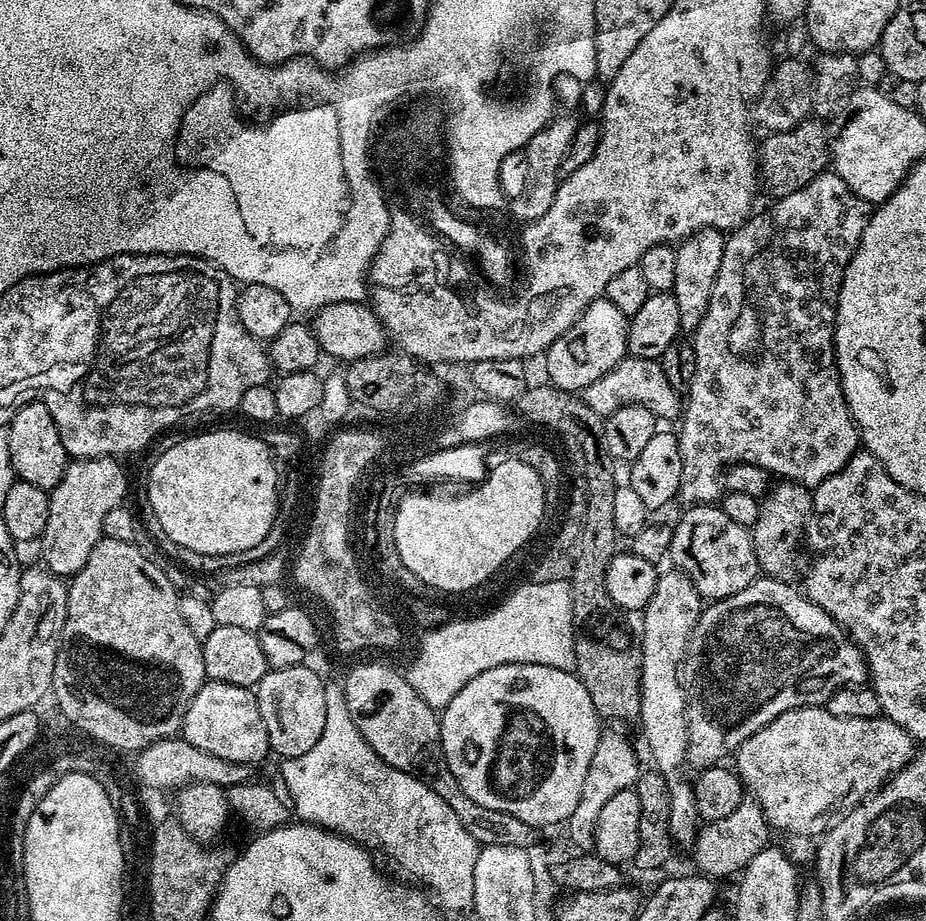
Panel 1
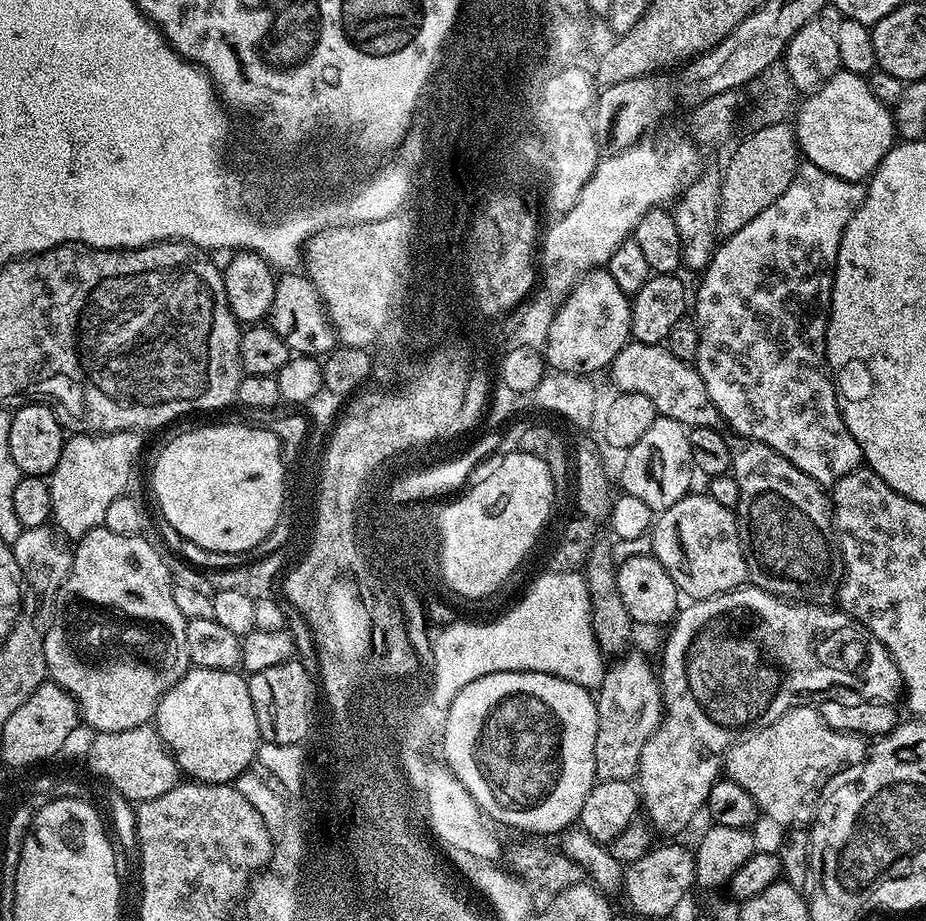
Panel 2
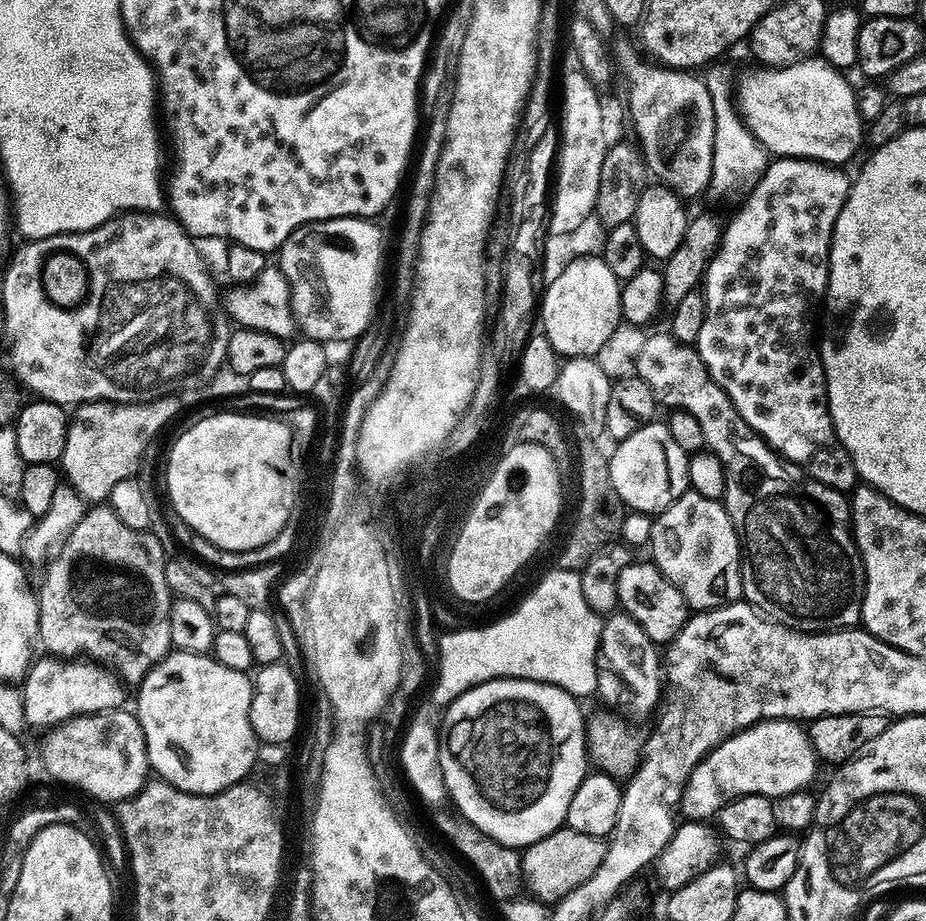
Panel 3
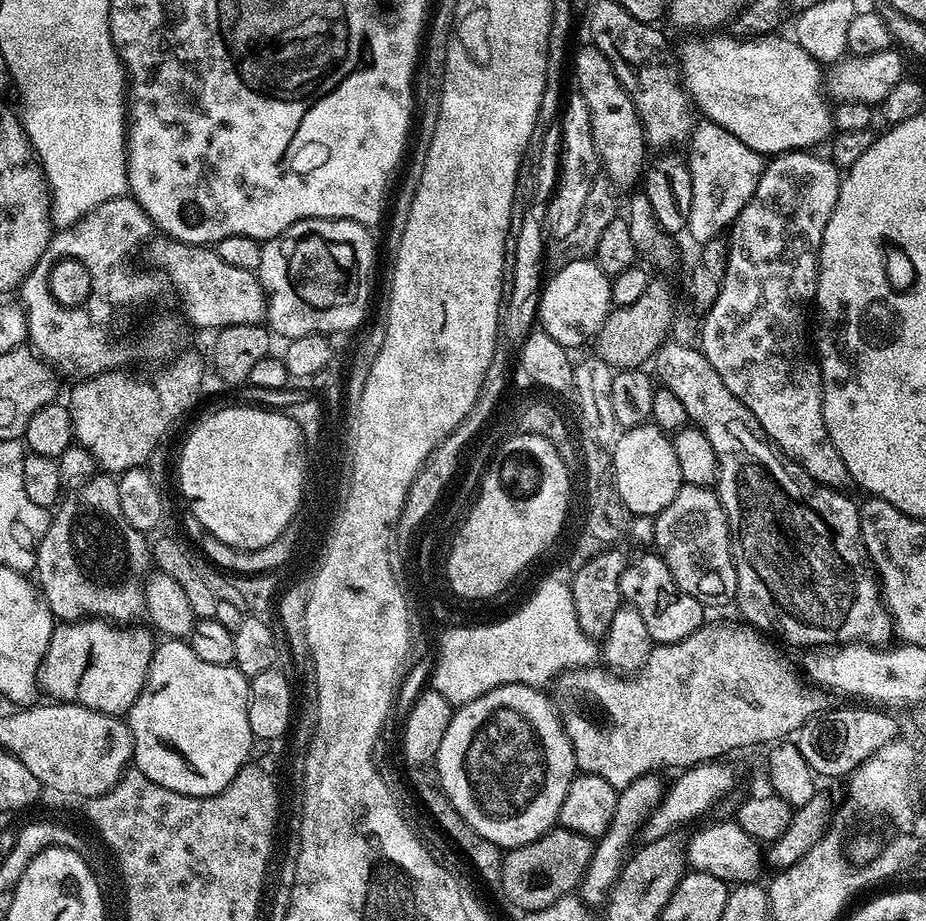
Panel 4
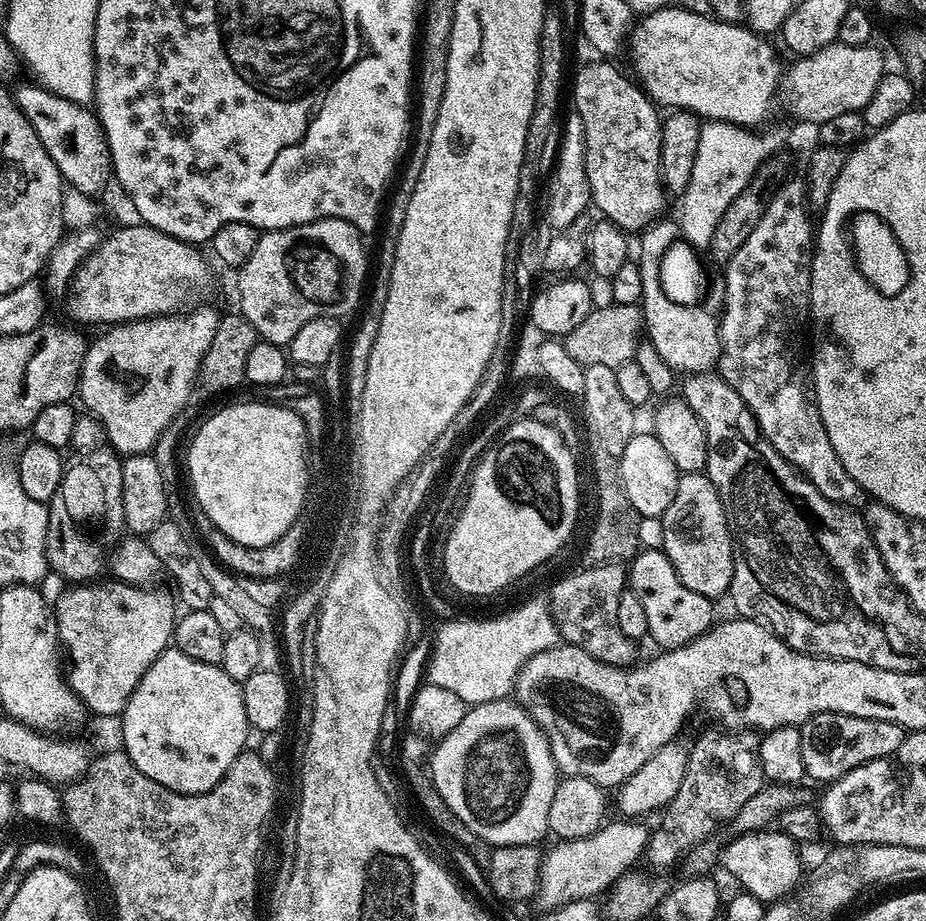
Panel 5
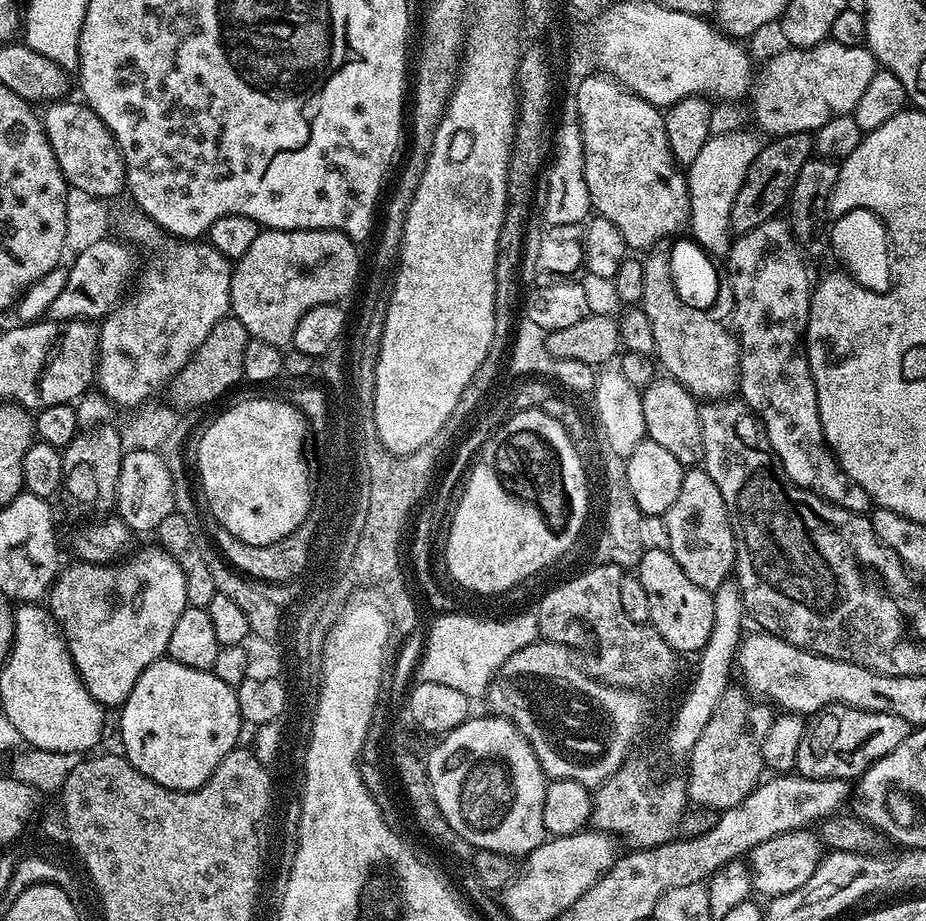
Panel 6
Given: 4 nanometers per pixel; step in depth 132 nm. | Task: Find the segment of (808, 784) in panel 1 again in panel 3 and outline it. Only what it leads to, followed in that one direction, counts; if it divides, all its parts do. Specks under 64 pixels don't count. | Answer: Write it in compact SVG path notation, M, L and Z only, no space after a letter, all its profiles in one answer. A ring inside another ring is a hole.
M786 719L759 720L749 728L733 732L730 739L721 742L714 751L698 762L698 766L694 766L687 786L684 787L679 811L683 815L685 812L689 821L704 822L709 819L707 816L715 817L722 806L739 796L789 796L809 787L808 783L816 776L816 764L818 765L818 755L803 723Z

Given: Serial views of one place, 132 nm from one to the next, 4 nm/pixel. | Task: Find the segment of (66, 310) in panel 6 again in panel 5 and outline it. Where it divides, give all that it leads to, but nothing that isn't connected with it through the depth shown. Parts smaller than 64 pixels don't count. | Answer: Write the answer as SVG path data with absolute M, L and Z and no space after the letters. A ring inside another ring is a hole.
M141 223L129 228L117 227L113 236L105 235L94 252L80 263L72 280L72 293L68 296L68 312L84 324L115 326L133 320L147 320L157 316L187 314L203 305L212 288L212 272L197 245L179 240Z

